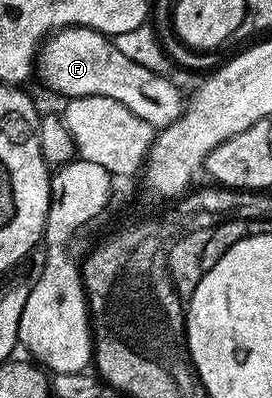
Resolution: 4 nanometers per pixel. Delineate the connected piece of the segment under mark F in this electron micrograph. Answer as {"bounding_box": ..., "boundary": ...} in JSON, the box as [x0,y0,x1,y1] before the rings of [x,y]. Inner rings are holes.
{"bounding_box":[35,26,186,128],"boundary":[[[65,26],[62,30],[50,33],[49,37],[41,43],[37,56],[35,59],[35,74],[36,77],[41,77],[41,82],[45,86],[50,86],[57,94],[62,94],[62,99],[68,100],[71,98],[82,98],[83,96],[107,96],[111,100],[119,100],[119,104],[123,104],[123,108],[129,109],[131,112],[135,112],[135,116],[139,116],[139,120],[147,120],[147,124],[151,124],[155,128],[162,126],[170,126],[172,122],[181,115],[181,111],[184,110],[186,99],[181,98],[181,90],[170,79],[171,77],[164,74],[156,74],[155,71],[149,71],[147,68],[143,68],[140,64],[135,64],[130,57],[123,56],[119,52],[119,48],[116,47],[114,39],[98,32],[98,30],[92,30],[86,26]]]}

